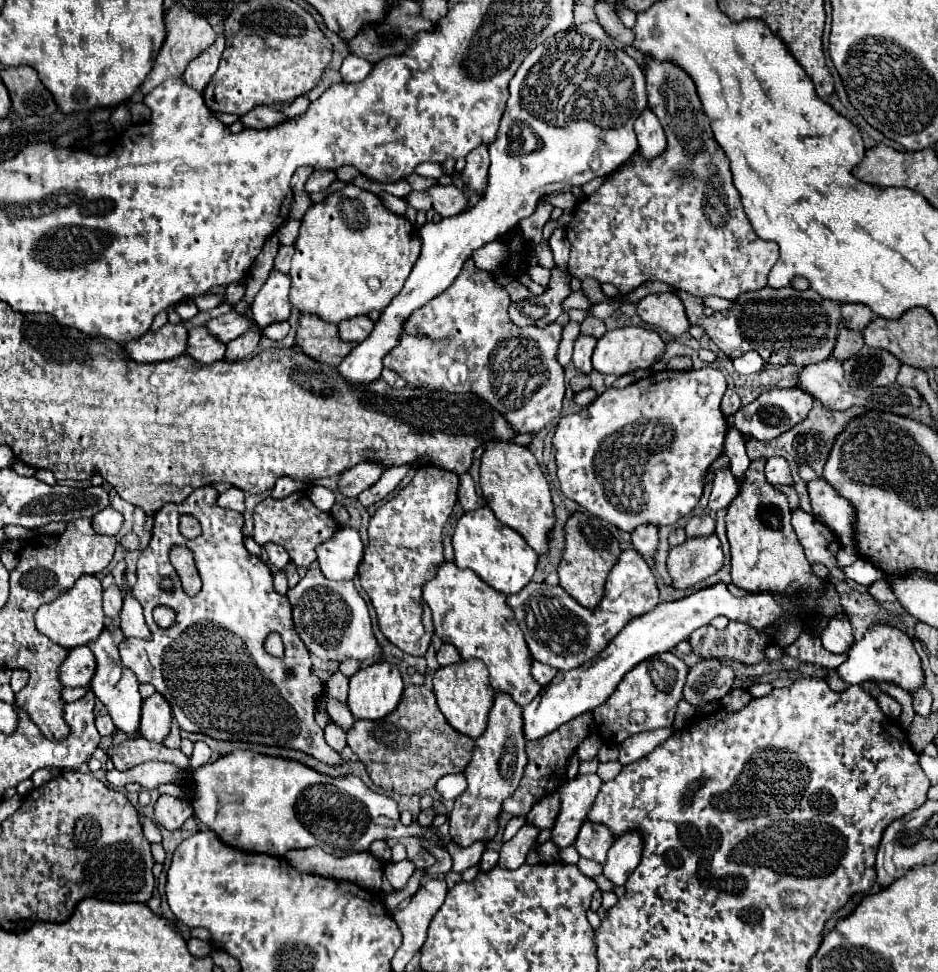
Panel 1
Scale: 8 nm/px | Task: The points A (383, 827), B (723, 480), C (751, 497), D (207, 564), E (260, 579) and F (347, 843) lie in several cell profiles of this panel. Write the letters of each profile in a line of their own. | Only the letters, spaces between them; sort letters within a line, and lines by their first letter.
A F
B
C
D E

